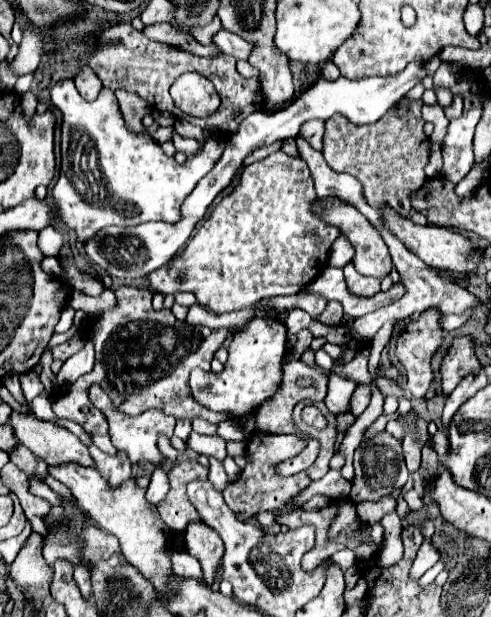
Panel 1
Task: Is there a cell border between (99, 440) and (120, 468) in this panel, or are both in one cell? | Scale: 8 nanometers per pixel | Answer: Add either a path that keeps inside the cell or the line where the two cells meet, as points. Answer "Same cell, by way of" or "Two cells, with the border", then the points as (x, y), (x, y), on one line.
Two cells, with the border (93, 444), (96, 447), (99, 447), (102, 451), (108, 453), (109, 456), (116, 456), (119, 450)

